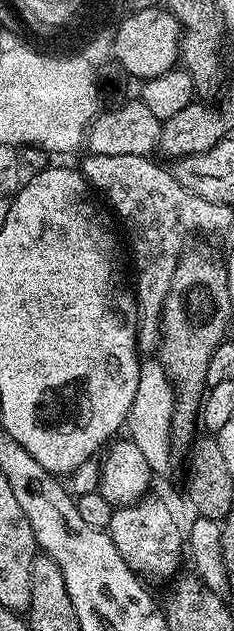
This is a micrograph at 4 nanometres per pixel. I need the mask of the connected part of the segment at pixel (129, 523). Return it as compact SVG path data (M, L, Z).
M153 497L116 507L107 533L115 548L119 548L119 556L127 560L137 575L169 576L183 564L183 526L177 523L172 508L163 499Z

